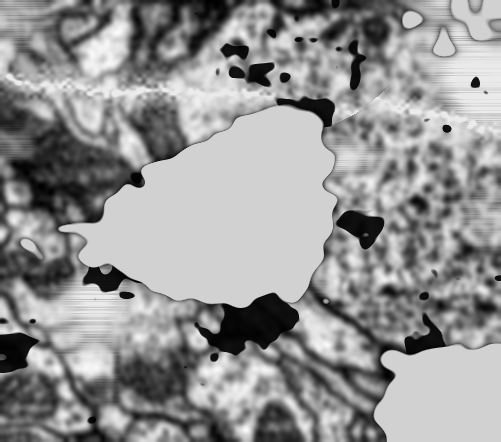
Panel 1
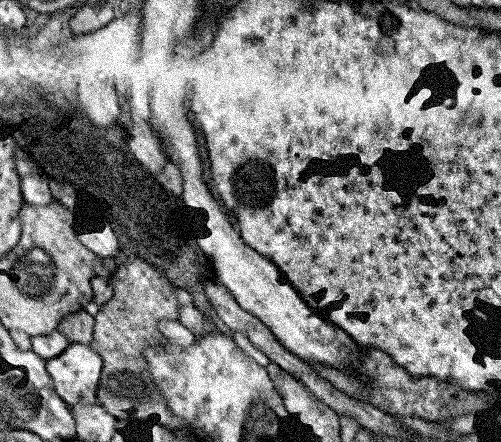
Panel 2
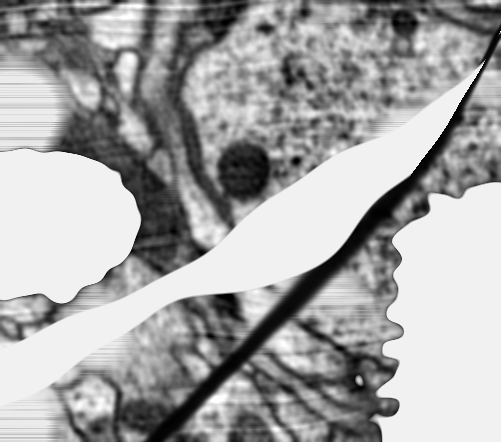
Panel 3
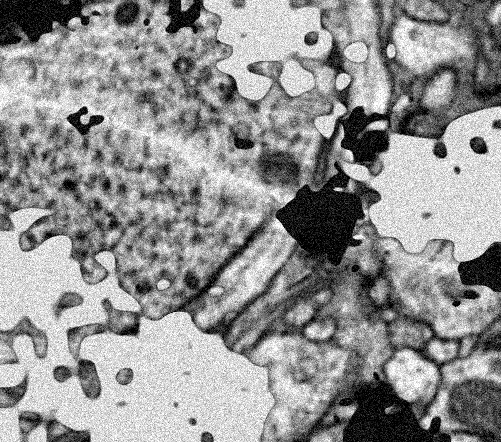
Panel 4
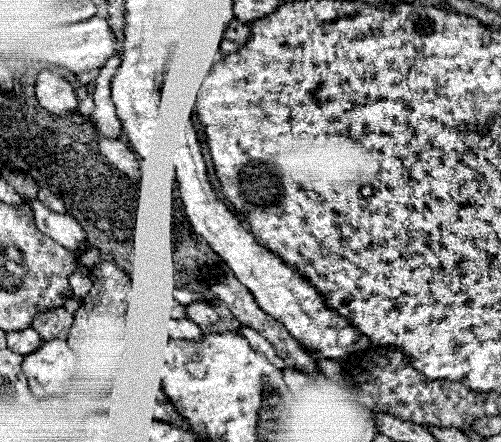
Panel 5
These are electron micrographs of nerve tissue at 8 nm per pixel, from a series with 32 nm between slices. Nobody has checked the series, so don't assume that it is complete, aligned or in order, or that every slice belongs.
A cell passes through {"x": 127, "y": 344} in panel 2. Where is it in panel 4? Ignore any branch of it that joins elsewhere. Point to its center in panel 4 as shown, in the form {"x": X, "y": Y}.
{"x": 357, "y": 324}

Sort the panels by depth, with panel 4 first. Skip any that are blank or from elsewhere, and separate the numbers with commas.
4, 5, 2, 3, 1

